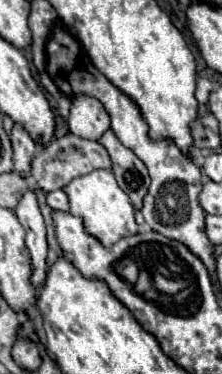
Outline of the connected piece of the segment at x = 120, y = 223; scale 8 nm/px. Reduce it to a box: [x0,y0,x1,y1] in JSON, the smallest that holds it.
[65,170,139,246]

